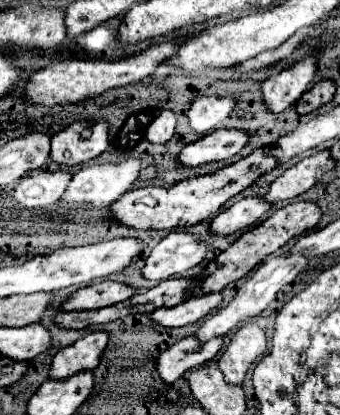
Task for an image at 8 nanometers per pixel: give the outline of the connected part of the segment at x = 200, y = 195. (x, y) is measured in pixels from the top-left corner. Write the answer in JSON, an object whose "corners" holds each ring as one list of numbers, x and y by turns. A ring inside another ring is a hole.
{"corners":[[262,147,262,149,256,149,254,153,250,153,248,157,240,159,240,161,236,161,236,163,232,163,232,165,228,165,228,167,216,171,216,173,186,179,186,181,180,181,180,183,176,183,168,189,164,189,164,187,132,189,126,195,122,195,122,199,118,199,116,203,110,205,110,219,118,221,124,227,134,227,134,229,166,229,166,231,186,229,186,227,192,227,192,225,216,215,228,199,242,193,260,175,272,171,274,167,276,167,276,163,270,157,270,149],[144,195,150,195,150,197,158,199,158,205,156,207,146,207,146,205,134,203,136,199,140,199]]}

